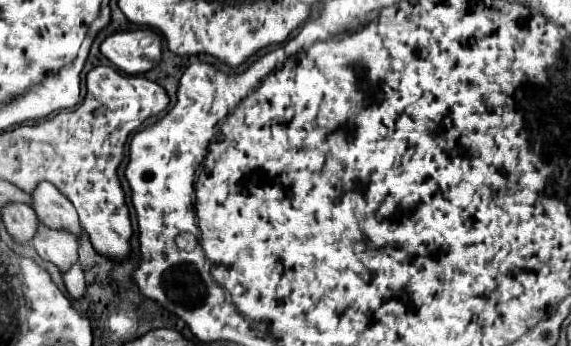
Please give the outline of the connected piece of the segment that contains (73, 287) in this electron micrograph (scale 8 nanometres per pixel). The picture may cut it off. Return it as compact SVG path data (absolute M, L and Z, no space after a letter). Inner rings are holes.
M73 266L67 274L65 274L65 286L67 286L67 292L75 298L75 300L81 300L85 296L85 278L83 278L83 270L81 266Z

